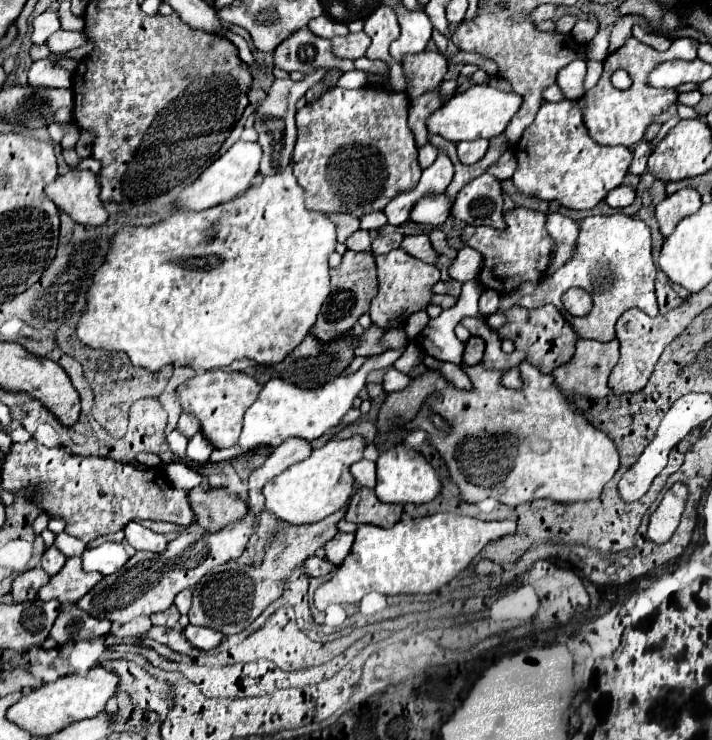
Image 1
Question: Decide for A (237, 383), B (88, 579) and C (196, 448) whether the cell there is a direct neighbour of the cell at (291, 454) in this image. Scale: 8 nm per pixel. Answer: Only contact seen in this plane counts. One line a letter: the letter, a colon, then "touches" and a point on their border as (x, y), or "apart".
A: apart
B: touches (89, 590)
C: apart

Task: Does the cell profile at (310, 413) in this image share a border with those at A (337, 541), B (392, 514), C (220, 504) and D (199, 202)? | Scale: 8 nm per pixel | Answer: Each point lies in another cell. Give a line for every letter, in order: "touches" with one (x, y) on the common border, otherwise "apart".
A: apart
B: apart
C: apart
D: apart

